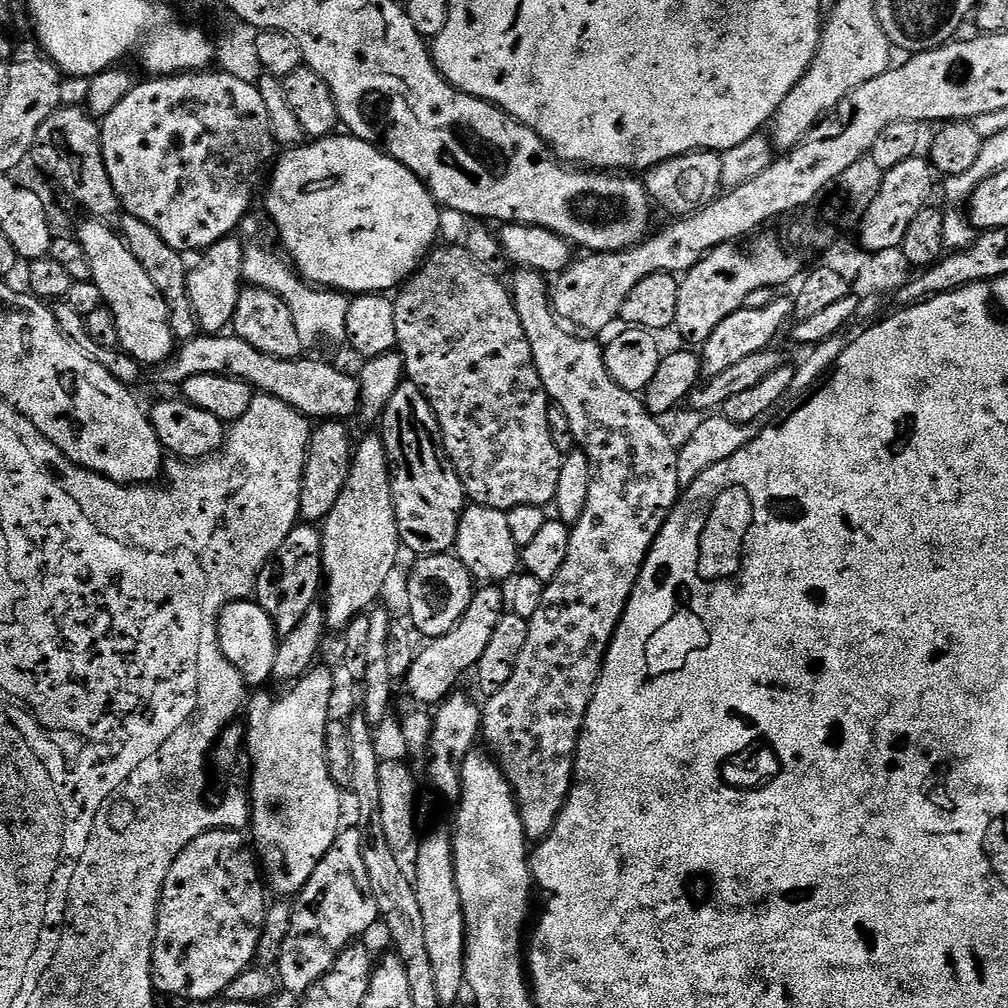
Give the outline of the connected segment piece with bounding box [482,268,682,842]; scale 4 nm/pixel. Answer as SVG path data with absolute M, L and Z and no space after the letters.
M520 268L517 273L517 276L510 280L510 291L512 293L512 301L514 301L518 310L518 318L522 322L522 330L526 330L526 338L530 342L530 350L534 354L536 369L542 378L545 390L548 391L549 401L555 407L557 404L564 411L564 416L568 419L568 428L572 431L573 438L580 443L577 445L587 454L588 461L590 461L594 469L588 505L586 510L582 512L580 521L572 528L570 554L566 558L566 562L562 562L562 570L558 570L558 574L554 579L547 581L544 597L542 598L542 606L538 606L538 610L532 615L532 619L528 621L526 646L522 648L522 654L514 666L514 674L510 678L510 682L506 682L506 686L502 686L497 692L493 692L487 697L488 705L485 703L482 708L483 743L488 743L486 745L487 751L492 759L499 764L501 770L504 771L504 777L507 778L508 784L512 788L512 793L516 796L516 807L520 809L524 835L528 837L529 841L539 842L545 840L552 833L552 827L556 824L565 802L568 801L568 791L572 788L572 766L576 763L576 744L580 741L580 732L584 728L584 719L588 713L592 695L596 692L596 683L600 681L600 671L604 668L604 656L608 653L609 646L612 645L612 635L615 634L616 627L620 624L622 614L628 605L628 599L632 597L636 580L640 577L641 570L644 569L644 560L648 557L648 551L652 549L652 543L656 541L657 534L663 530L664 524L668 521L668 516L676 506L676 501L682 495L682 485L680 471L678 470L680 453L677 445L672 445L672 440L668 437L667 430L660 425L663 423L649 412L647 404L637 393L627 392L625 388L618 386L618 382L614 382L614 378L606 364L604 348L592 341L595 339L585 338L583 335L569 330L561 323L554 311L553 301L550 299L550 284L544 281L547 280L545 273L536 272L533 268Z

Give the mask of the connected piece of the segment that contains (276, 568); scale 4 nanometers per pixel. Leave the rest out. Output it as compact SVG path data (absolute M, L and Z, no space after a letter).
M307 522L297 523L290 534L286 534L286 542L264 563L264 568L256 579L254 599L256 603L270 614L277 633L280 636L290 634L310 606L318 603L319 594L324 584L324 554L322 550L323 535L319 527Z

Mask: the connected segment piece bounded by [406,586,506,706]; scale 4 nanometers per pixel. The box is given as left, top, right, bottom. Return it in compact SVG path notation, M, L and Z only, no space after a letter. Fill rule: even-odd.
M480 586L473 591L470 606L466 614L462 614L460 621L445 636L429 639L416 653L414 666L406 677L406 685L408 684L409 694L420 703L417 705L439 705L455 689L452 687L459 682L460 675L463 672L471 673L475 669L494 635L494 626L498 626L505 614L506 592L503 587Z

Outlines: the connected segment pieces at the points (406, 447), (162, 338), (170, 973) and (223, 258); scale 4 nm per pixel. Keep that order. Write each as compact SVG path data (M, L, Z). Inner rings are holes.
M402 383L398 390L394 390L384 410L383 424L382 439L388 447L392 497L401 545L416 551L419 557L451 553L456 547L466 497L462 478L444 445L444 435L432 409L432 401L418 385Z
M84 218L80 229L74 232L75 239L80 241L82 250L90 258L92 281L102 290L103 307L114 314L118 322L120 348L129 352L142 366L148 364L163 365L165 360L172 359L178 341L172 333L172 320L168 317L168 304L164 295L154 286L154 278L142 270L142 262L130 254L128 243L111 223L100 218Z
M225 826L214 828L211 832L204 832L198 838L194 838L194 842L190 842L190 846L186 846L182 850L182 854L178 854L178 858L170 866L170 870L166 874L164 889L160 895L160 909L156 915L156 937L152 947L153 989L161 997L181 996L184 1000L212 1000L215 996L217 998L223 997L224 992L234 980L248 969L251 969L254 961L257 959L258 942L260 941L261 934L264 932L264 919L267 918L270 907L270 899L268 900L267 895L269 896L269 893L266 891L266 880L262 875L261 865L258 863L258 857L253 845L245 833L243 836L242 833L235 832L231 826Z
M235 235L227 236L224 240L214 242L214 246L204 249L200 260L188 274L188 297L196 320L201 329L208 334L220 334L231 325L234 310L238 306L238 298L242 291L244 274L245 245L236 241Z

